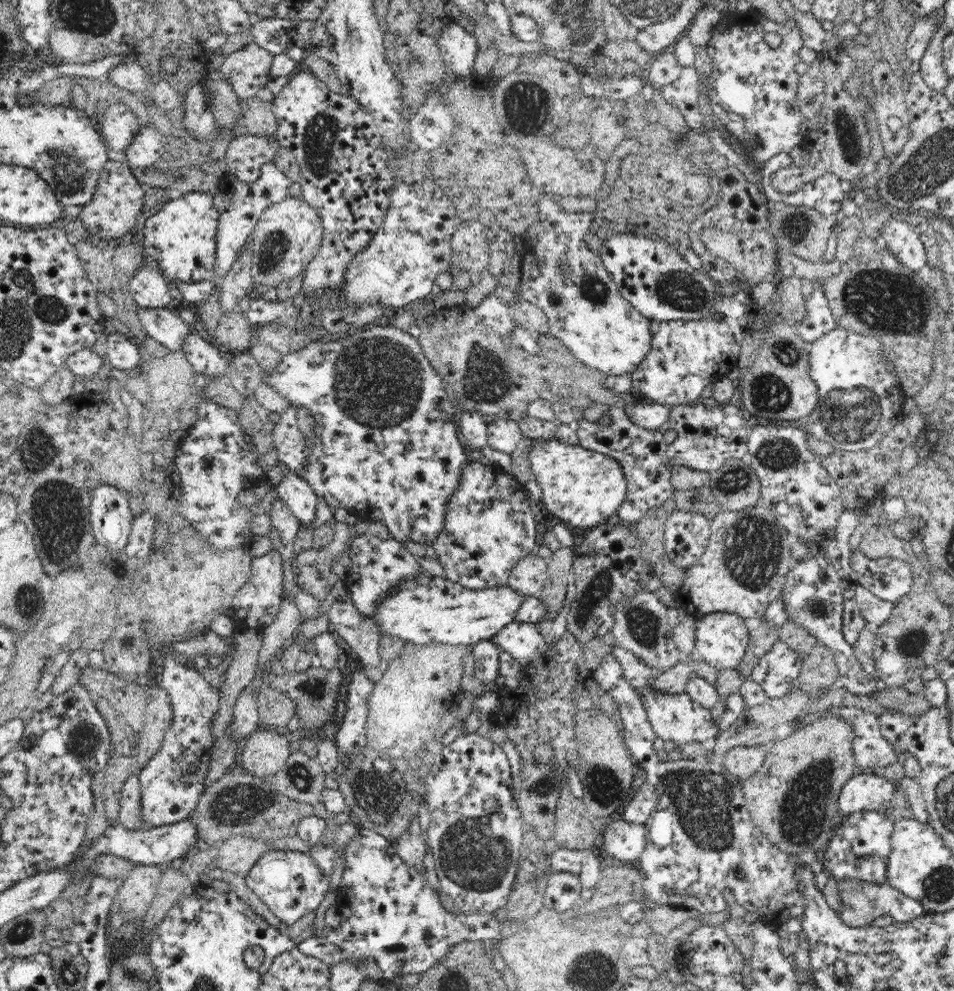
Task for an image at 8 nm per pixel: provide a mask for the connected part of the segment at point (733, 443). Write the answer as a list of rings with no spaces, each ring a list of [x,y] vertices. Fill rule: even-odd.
[[[699,401],[695,405],[672,407],[668,420],[655,432],[638,427],[630,421],[621,404],[610,407],[606,415],[610,418],[608,425],[582,418],[578,421],[576,432],[582,448],[611,456],[623,468],[628,492],[617,514],[620,522],[628,526],[634,526],[648,510],[662,506],[672,497],[675,489],[670,481],[669,468],[673,465],[686,466],[700,472],[712,472],[722,468],[726,461],[741,459],[749,452],[747,418],[742,415],[740,408],[733,405],[708,406]],[[668,430],[676,432],[676,438],[670,444],[664,438]]]

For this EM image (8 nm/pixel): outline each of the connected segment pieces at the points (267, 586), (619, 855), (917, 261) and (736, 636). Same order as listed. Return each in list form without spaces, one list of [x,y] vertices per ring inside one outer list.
[[[272,550],[265,556],[254,558],[250,580],[233,596],[231,610],[238,616],[238,623],[241,627],[262,631],[268,628],[276,620],[276,616],[280,612],[280,604],[282,604],[284,596],[283,590],[284,559],[280,555],[280,550]]]
[[[624,819],[612,822],[600,829],[604,834],[604,850],[617,860],[638,860],[646,846],[645,825],[626,822]]]
[[[888,220],[882,228],[886,248],[900,263],[912,270],[925,265],[925,253],[919,231],[902,220]]]
[[[726,612],[697,617],[694,656],[714,668],[738,668],[748,646],[749,630],[739,615]]]

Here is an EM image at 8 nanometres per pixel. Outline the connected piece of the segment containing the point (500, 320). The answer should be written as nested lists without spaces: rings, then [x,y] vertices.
[[[490,292],[478,306],[476,314],[484,319],[484,324],[504,338],[512,332],[514,322],[508,316],[508,307],[503,303],[502,297],[497,292]]]

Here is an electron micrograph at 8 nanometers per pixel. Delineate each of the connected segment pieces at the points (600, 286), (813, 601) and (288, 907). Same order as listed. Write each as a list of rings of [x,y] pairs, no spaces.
[[[540,197],[540,218],[524,233],[524,252],[522,252],[522,284],[519,291],[522,298],[536,303],[542,308],[549,322],[550,335],[562,340],[564,346],[590,368],[600,370],[605,375],[630,376],[647,357],[653,334],[651,320],[642,316],[630,304],[612,281],[600,257],[586,246],[586,234],[592,226],[593,214],[560,214],[552,199]]]
[[[816,554],[814,558],[806,560],[806,562],[797,562],[786,576],[780,598],[786,605],[789,620],[815,636],[835,655],[835,662],[839,668],[838,686],[846,688],[854,695],[861,695],[863,698],[866,694],[874,694],[878,690],[876,680],[863,669],[855,655],[853,645],[844,639],[842,631],[844,598],[843,590],[840,590],[840,576],[836,574],[834,568],[828,568],[828,562],[824,560],[824,556]]]
[[[270,850],[262,855],[260,864],[256,864],[256,870],[254,867],[249,870],[245,881],[248,888],[261,898],[272,914],[287,926],[292,926],[306,914],[314,912],[322,904],[330,888],[330,878],[323,874],[309,853],[290,850]]]

